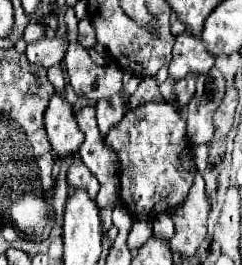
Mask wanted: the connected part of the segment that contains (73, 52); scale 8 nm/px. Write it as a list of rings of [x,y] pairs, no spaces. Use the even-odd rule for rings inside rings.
[[[77,42],[69,44],[67,48],[65,66],[73,90],[83,98],[99,100],[105,96],[113,96],[115,92],[121,90],[123,80],[121,68],[117,64],[97,66],[91,60],[89,52]]]

